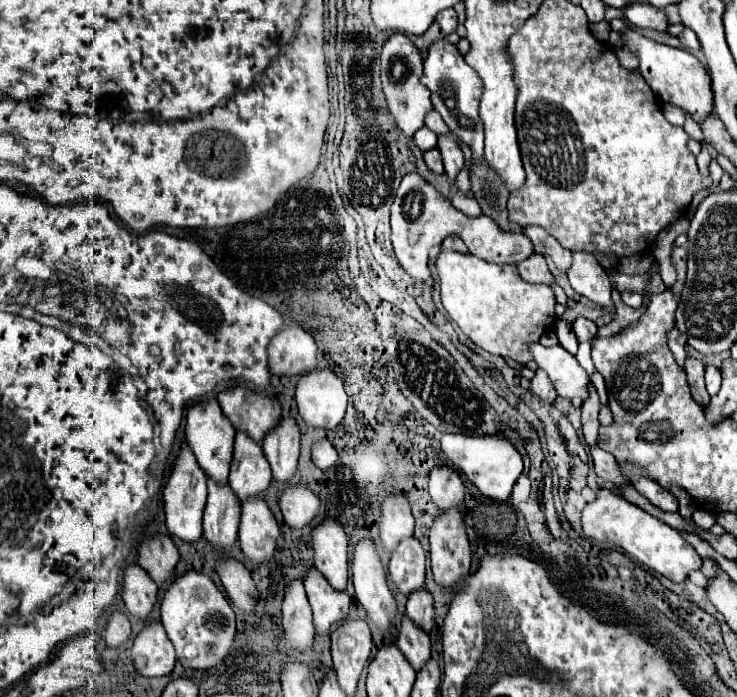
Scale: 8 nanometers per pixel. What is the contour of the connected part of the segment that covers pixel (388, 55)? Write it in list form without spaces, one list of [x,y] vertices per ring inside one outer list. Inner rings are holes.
[[[403,33],[391,35],[381,51],[381,81],[383,81],[385,99],[389,103],[389,113],[395,117],[395,123],[407,137],[413,137],[415,131],[419,127],[423,127],[423,119],[425,119],[427,111],[433,109],[431,93],[419,81],[421,75],[423,75],[423,59],[421,59],[421,51],[415,47],[415,43]]]

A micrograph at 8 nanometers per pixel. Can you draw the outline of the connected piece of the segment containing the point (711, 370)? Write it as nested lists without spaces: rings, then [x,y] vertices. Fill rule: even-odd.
[[[709,365],[705,369],[705,383],[707,383],[707,391],[709,395],[713,397],[715,393],[719,393],[719,387],[721,387],[721,371],[713,365]]]

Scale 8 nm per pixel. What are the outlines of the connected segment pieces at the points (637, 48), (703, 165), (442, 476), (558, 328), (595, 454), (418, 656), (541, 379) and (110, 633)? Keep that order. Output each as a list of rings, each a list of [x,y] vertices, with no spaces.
[[[613,19],[611,27],[613,27],[613,31],[625,33],[625,45],[639,55],[639,69],[641,69],[647,85],[653,89],[653,93],[661,101],[687,111],[695,123],[703,123],[703,119],[707,119],[713,113],[715,103],[713,103],[711,77],[709,77],[707,69],[703,67],[703,63],[695,55],[691,55],[685,49],[675,49],[669,45],[649,41],[649,39],[641,37],[637,31],[623,25],[621,19]]]
[[[702,146],[701,152],[696,156],[696,160],[700,173],[703,176],[708,176],[708,166],[712,158],[708,149],[705,146]]]
[[[433,465],[429,471],[429,493],[439,511],[459,507],[463,503],[463,481],[459,471],[449,465]]]
[[[557,319],[557,323],[555,323],[555,333],[557,333],[557,339],[559,339],[561,347],[575,355],[579,343],[577,343],[577,337],[575,337],[575,333],[573,333],[571,323],[569,323],[569,321],[563,321],[563,319]]]
[[[591,447],[591,457],[593,457],[595,473],[597,473],[599,479],[619,483],[619,485],[627,485],[623,481],[623,475],[619,473],[619,467],[617,467],[617,461],[615,461],[613,455],[609,455],[607,451],[603,451],[599,447]]]
[[[407,615],[401,621],[399,635],[397,635],[397,645],[405,653],[407,661],[415,667],[415,671],[419,671],[431,657],[429,635],[421,627],[417,627]]]
[[[537,369],[537,371],[535,371],[535,377],[531,379],[531,391],[533,391],[535,395],[539,395],[541,399],[549,401],[549,403],[553,403],[555,397],[557,397],[553,383],[551,383],[551,379],[547,377],[547,373],[545,373],[543,369]]]
[[[113,611],[105,623],[103,635],[105,635],[107,645],[111,645],[111,647],[123,645],[131,635],[131,623],[129,623],[127,615],[121,611]]]

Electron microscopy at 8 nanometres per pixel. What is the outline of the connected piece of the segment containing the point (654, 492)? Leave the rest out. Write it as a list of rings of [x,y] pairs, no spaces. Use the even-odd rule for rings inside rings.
[[[641,477],[633,487],[635,487],[641,495],[645,495],[653,505],[657,505],[657,507],[663,509],[663,511],[677,511],[677,509],[679,509],[679,503],[677,503],[675,495],[669,493],[667,489],[663,489],[659,483],[647,479],[647,477]]]

